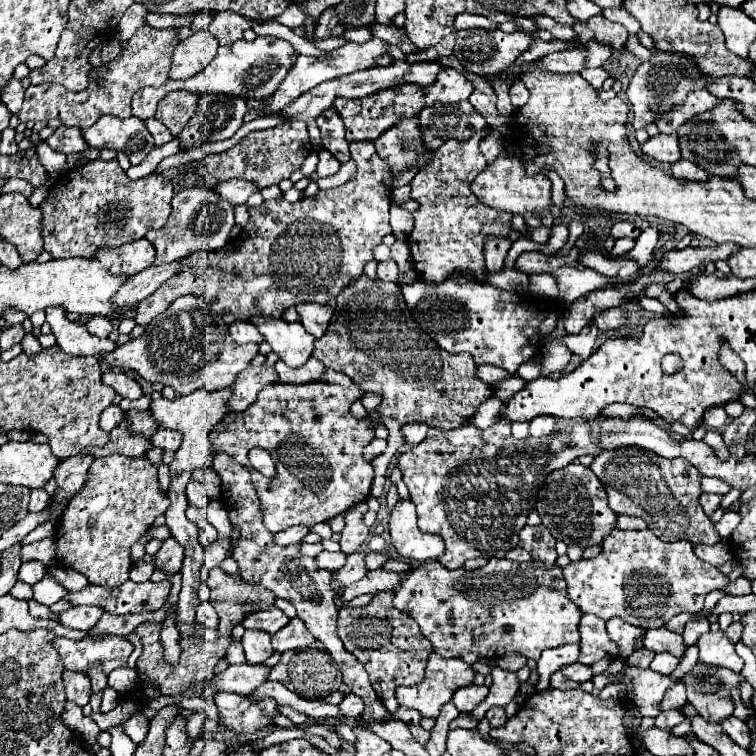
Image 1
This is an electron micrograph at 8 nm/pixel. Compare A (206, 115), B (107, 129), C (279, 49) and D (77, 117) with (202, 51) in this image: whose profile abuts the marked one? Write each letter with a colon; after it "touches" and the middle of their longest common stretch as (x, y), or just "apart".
A: apart
B: apart
C: touches (197, 71)
D: touches (171, 59)

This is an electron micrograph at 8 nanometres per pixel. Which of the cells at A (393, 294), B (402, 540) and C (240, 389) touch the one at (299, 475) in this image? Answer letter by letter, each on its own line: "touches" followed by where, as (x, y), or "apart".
A: touches (373, 478)
B: apart
C: touches (255, 399)

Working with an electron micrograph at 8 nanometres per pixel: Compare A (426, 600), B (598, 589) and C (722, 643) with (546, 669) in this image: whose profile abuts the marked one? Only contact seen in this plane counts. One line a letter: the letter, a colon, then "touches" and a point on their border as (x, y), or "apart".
A: touches (555, 647)
B: apart
C: apart

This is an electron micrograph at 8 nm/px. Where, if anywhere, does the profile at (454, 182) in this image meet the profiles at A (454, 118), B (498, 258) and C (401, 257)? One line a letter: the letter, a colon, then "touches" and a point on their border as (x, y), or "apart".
A: touches (468, 138)
B: touches (484, 248)
C: touches (409, 254)

